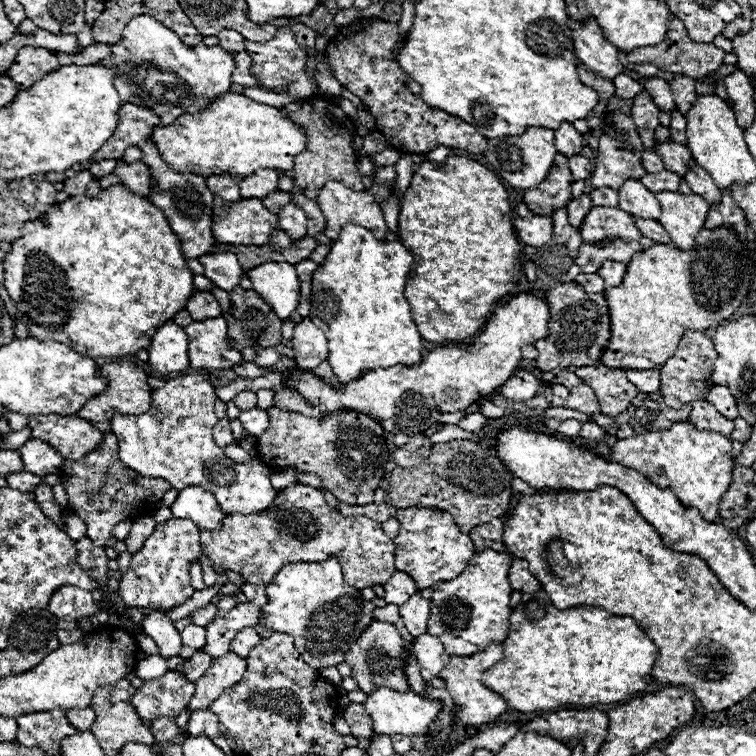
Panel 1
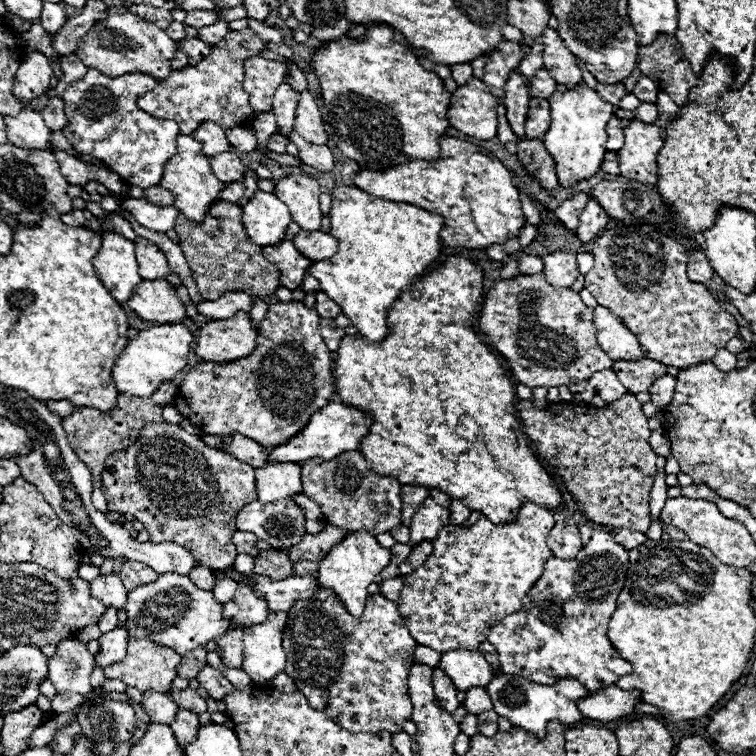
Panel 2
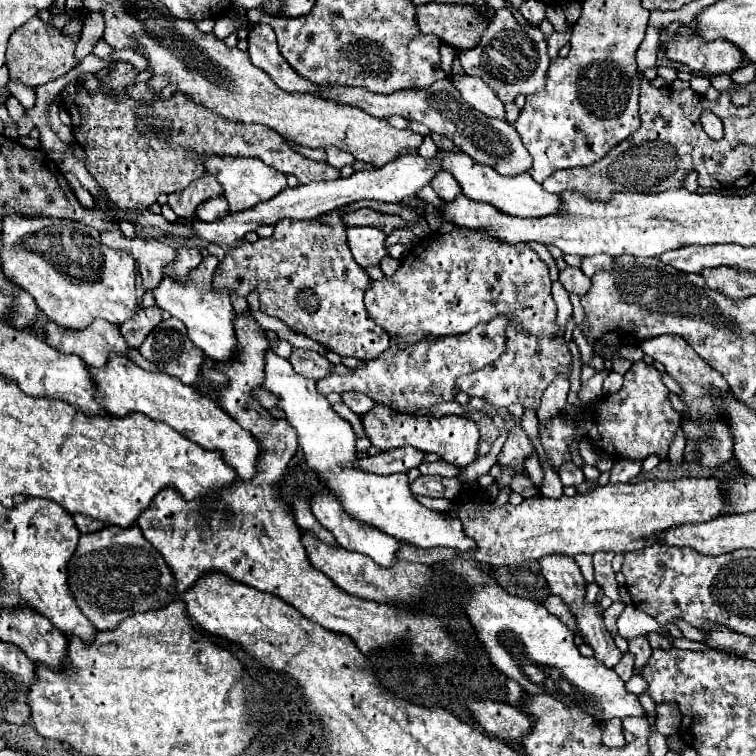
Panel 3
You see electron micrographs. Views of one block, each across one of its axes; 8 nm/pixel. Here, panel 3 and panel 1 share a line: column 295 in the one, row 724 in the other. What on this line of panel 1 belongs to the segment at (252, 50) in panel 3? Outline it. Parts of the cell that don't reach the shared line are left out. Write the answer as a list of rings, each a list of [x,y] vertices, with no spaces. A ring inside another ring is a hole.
[[[90,706],[88,708],[70,708],[70,710],[64,710],[64,714],[66,714],[68,722],[82,732],[90,730],[90,726],[94,724],[94,718],[96,718],[96,714]]]

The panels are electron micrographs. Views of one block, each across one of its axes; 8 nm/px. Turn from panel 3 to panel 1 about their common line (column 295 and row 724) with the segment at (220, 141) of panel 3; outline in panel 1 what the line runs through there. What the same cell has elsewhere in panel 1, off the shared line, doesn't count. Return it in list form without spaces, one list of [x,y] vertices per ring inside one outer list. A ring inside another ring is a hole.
[[[158,716],[150,724],[150,732],[154,736],[154,742],[172,742],[180,736],[180,728],[176,726],[174,718],[170,716]]]

